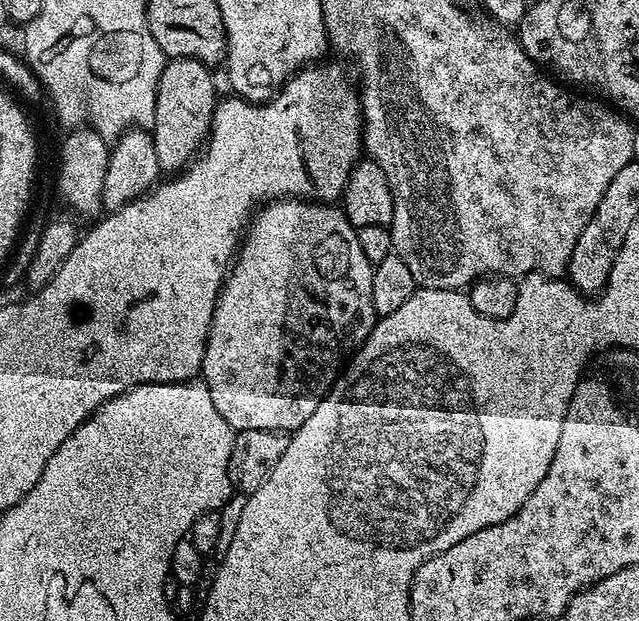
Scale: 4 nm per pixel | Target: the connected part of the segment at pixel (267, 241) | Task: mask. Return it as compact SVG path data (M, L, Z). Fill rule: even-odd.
M307 197L268 201L252 214L251 222L247 225L239 250L229 268L229 274L219 290L213 309L213 321L209 325L201 378L209 389L209 397L213 397L213 405L217 405L217 413L221 413L225 421L229 421L235 432L245 429L269 429L294 433L301 425L305 425L305 421L309 421L309 417L313 417L313 409L317 409L319 402L331 390L345 364L362 347L371 330L375 328L376 322L377 316L373 305L373 265L365 257L365 252L357 241L357 229L348 221L346 214L330 202L312 201Z

